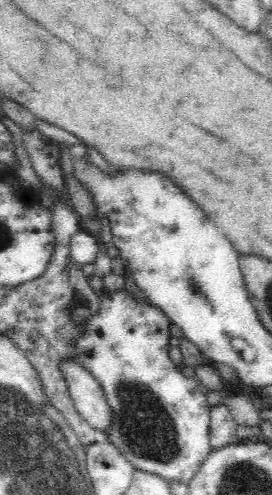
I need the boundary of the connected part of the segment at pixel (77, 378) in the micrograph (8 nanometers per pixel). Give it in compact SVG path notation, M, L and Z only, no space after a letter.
M77 359L61 360L59 369L83 421L105 434L114 420L113 412L97 379Z

